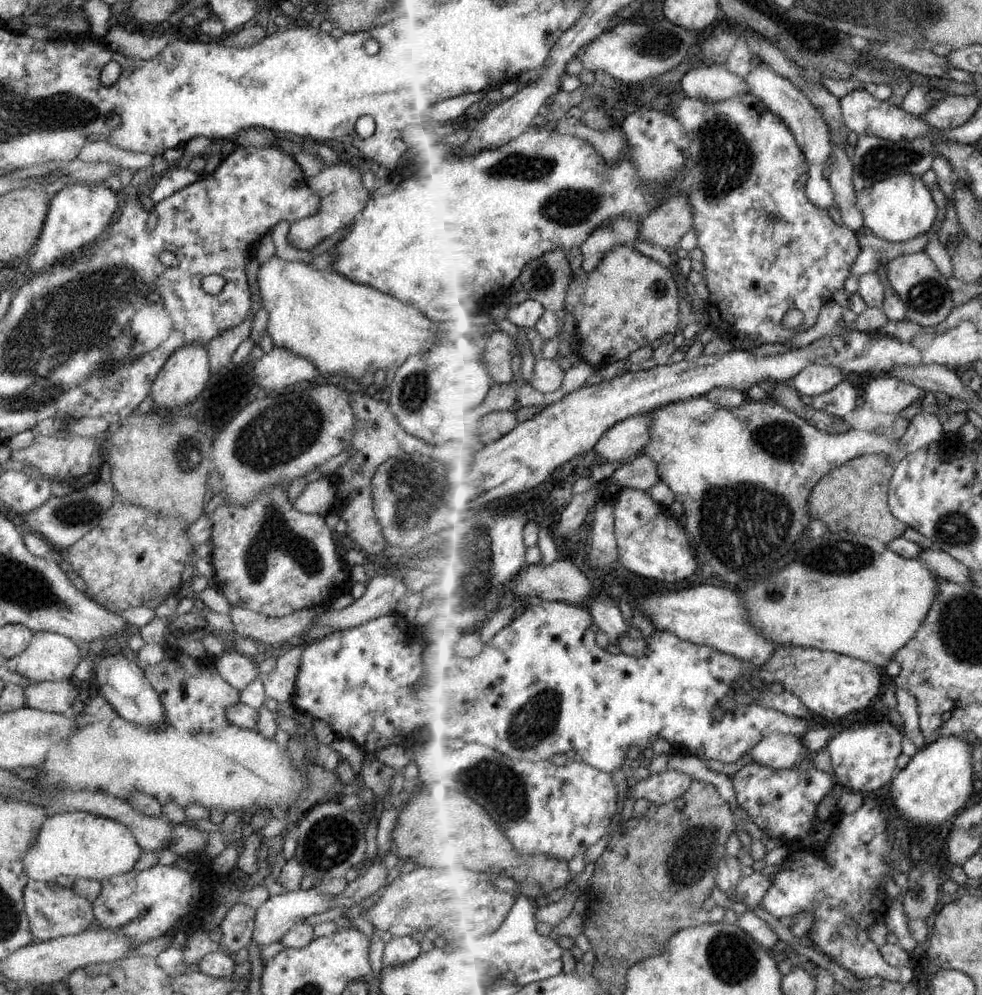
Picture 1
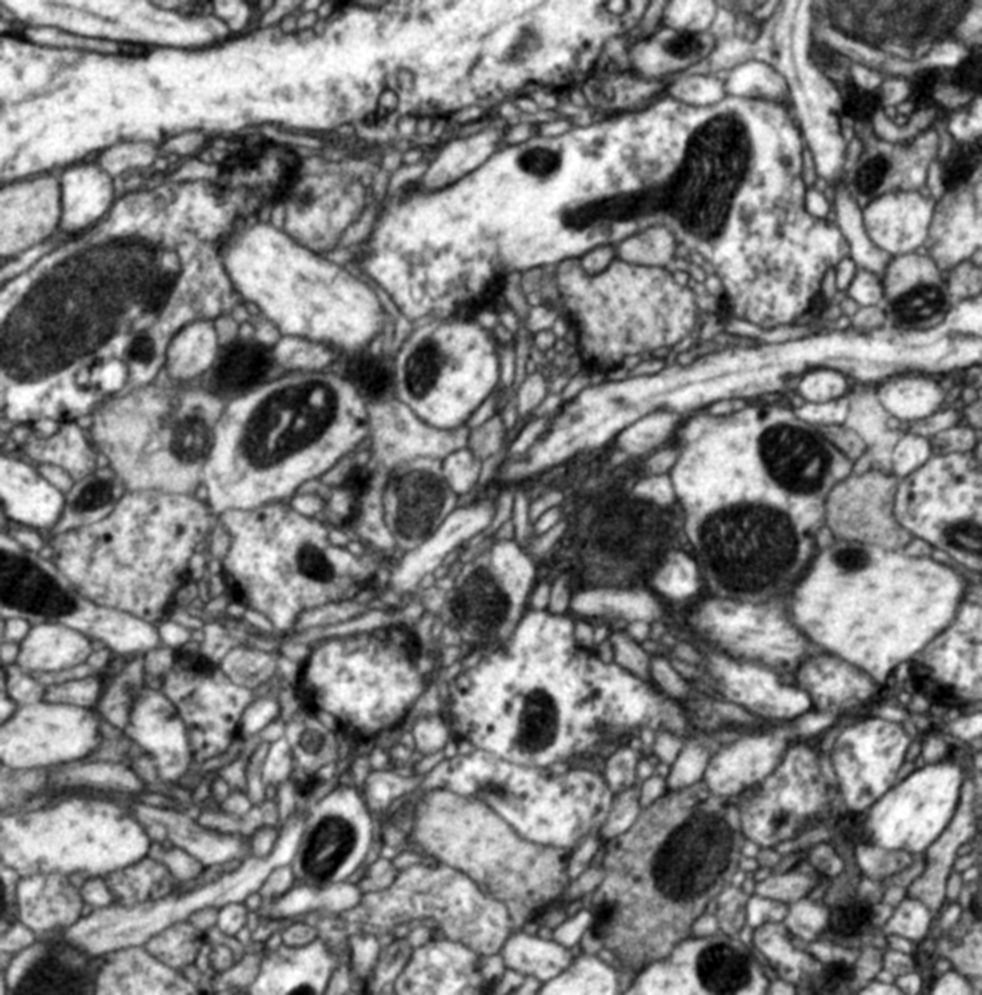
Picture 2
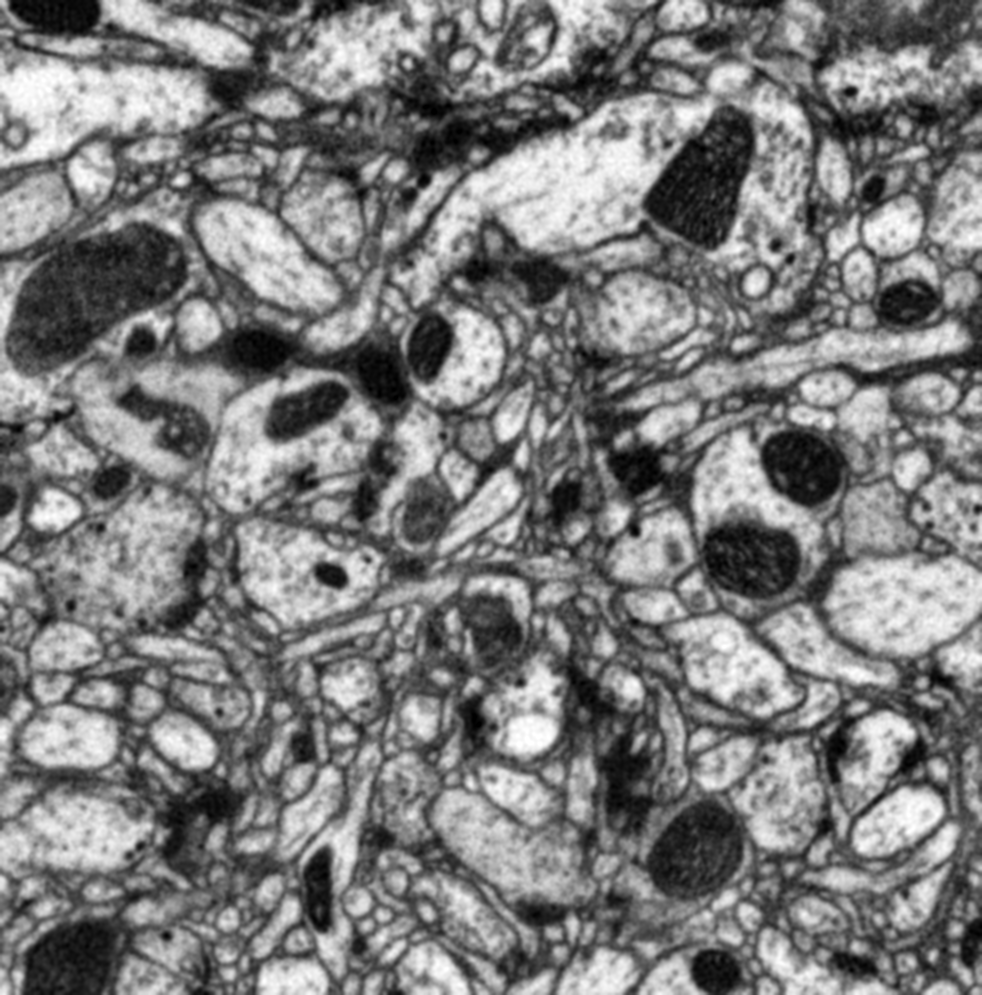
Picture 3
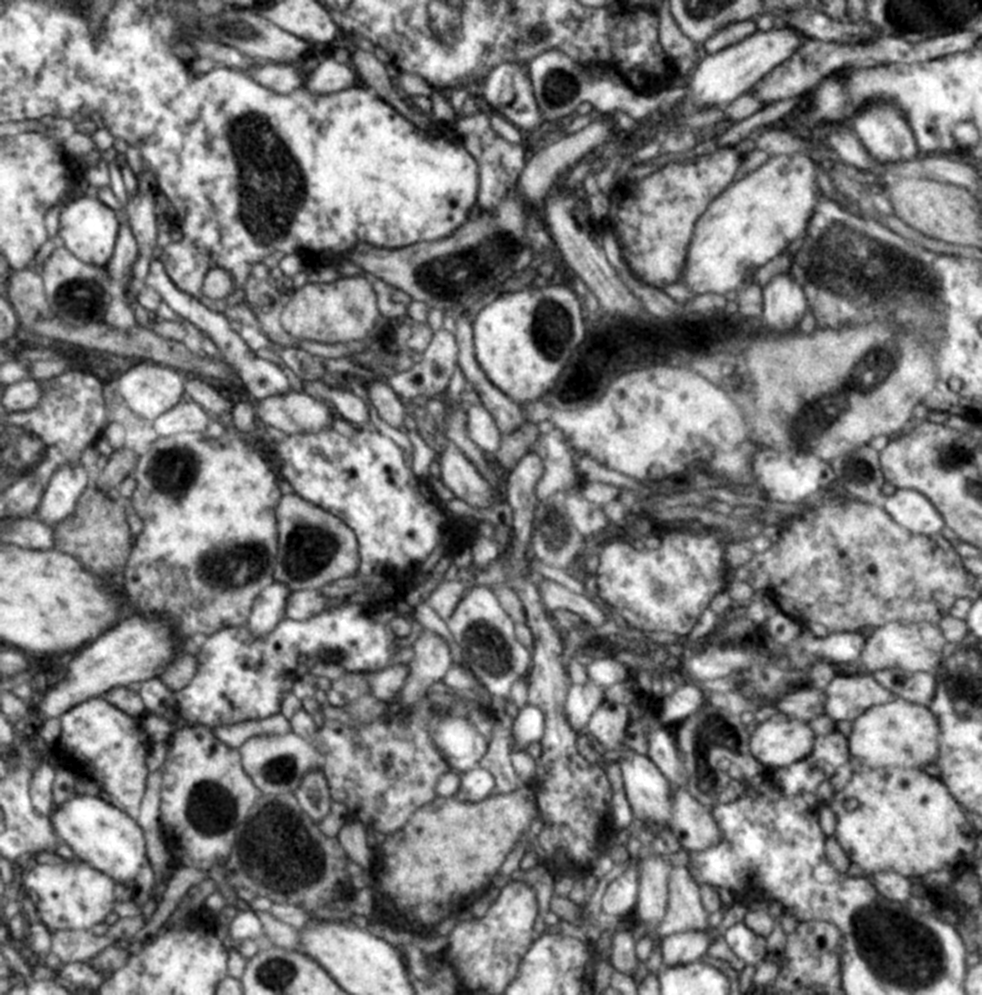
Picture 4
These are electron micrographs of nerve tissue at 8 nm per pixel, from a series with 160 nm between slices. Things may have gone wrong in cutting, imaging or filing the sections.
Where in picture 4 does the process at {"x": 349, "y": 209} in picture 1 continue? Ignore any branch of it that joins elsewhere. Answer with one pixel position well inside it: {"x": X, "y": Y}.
{"x": 651, "y": 220}

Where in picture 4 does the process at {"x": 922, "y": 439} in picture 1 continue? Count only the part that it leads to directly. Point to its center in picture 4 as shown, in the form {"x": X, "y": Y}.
{"x": 62, "y": 492}

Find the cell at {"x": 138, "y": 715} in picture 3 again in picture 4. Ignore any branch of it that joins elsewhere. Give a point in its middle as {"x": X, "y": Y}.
{"x": 805, "y": 703}

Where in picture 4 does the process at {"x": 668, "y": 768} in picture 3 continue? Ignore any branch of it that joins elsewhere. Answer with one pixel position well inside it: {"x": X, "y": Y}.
{"x": 313, "y": 794}

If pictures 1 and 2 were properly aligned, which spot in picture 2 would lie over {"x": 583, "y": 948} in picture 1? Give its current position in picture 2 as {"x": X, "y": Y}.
{"x": 583, "y": 954}

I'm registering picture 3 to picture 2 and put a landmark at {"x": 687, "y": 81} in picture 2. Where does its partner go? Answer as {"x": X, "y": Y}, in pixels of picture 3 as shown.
{"x": 687, "y": 81}

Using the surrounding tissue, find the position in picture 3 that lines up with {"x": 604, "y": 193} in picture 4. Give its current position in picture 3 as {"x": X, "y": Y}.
{"x": 377, "y": 193}

